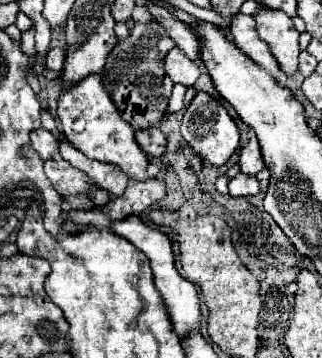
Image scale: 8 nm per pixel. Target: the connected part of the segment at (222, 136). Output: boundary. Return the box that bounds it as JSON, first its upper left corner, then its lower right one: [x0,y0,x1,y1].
[180,92,240,166]

